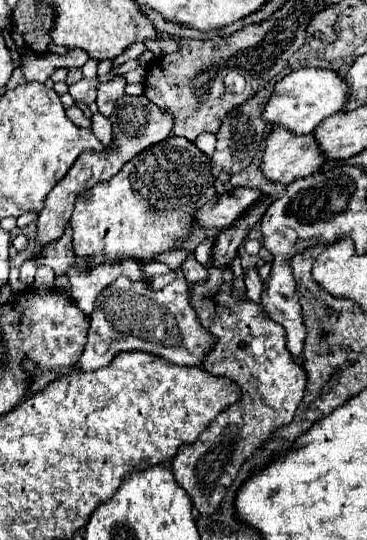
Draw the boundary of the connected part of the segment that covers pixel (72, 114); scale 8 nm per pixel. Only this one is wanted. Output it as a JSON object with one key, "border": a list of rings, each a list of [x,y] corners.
{"border":[[[71,105],[71,107],[67,107],[65,111],[67,111],[67,117],[69,117],[75,125],[85,127],[85,129],[91,129],[91,119],[87,119],[87,117],[83,115],[83,111],[81,111],[77,105]]]}

